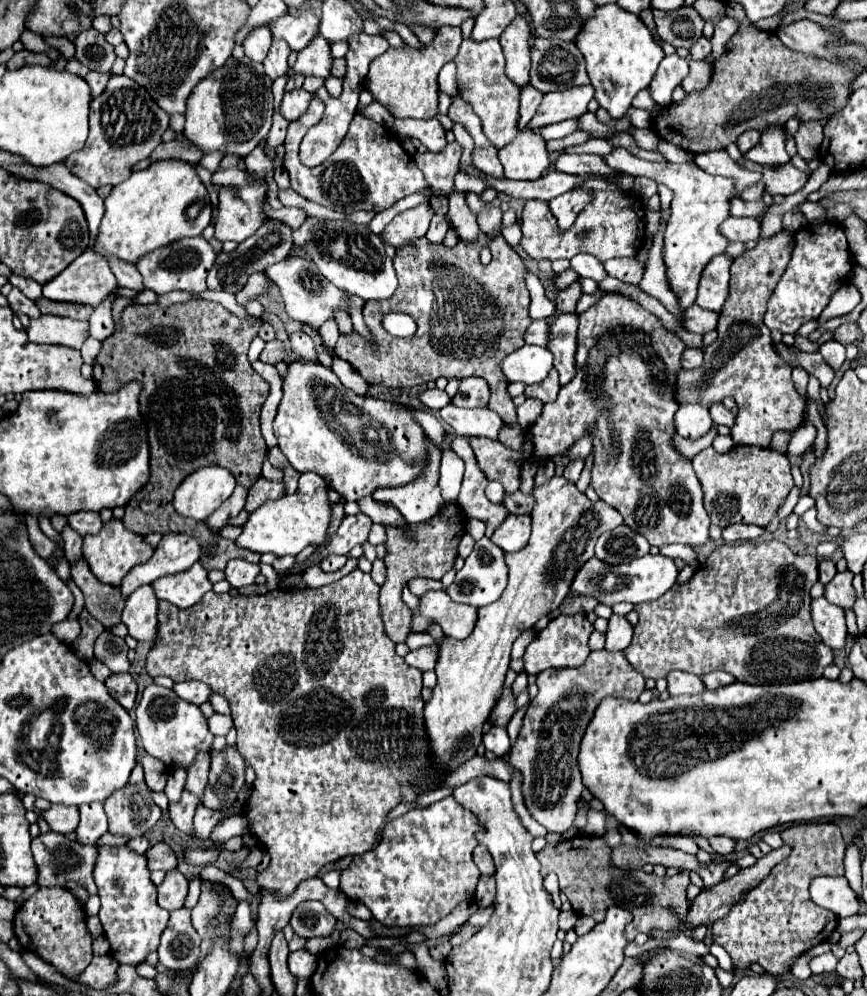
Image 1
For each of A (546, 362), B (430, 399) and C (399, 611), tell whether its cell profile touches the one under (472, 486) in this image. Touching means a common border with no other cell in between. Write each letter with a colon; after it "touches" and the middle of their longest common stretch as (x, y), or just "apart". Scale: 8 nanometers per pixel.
A: apart
B: apart
C: touches (462, 510)

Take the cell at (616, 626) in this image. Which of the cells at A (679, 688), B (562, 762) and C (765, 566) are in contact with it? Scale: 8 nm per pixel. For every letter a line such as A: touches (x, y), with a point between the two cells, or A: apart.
A: apart
B: touches (611, 651)
C: touches (630, 641)

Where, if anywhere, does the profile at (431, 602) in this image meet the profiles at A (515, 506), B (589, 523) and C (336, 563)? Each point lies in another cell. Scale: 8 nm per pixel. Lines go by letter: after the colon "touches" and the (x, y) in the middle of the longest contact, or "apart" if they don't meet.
A: apart
B: touches (472, 629)
C: apart

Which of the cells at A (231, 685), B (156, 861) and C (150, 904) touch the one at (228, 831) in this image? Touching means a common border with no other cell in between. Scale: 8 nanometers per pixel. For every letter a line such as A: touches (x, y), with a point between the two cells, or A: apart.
A: touches (246, 822)
B: apart
C: apart

